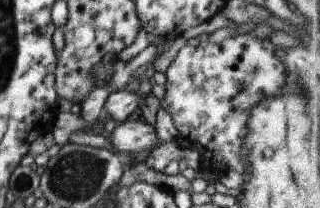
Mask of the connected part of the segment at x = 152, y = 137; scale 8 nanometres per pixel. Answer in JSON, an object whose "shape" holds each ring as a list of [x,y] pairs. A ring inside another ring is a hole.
{"shape":[[[125,120],[113,131],[110,140],[119,153],[145,153],[158,145],[155,126],[140,120]]]}

